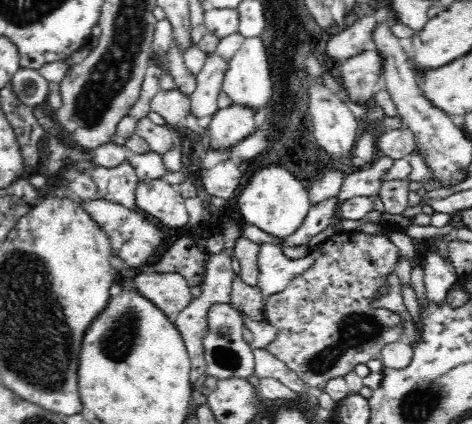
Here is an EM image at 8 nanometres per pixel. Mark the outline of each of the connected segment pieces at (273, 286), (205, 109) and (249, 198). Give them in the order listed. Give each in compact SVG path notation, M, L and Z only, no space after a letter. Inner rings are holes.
M274 244L260 245L257 263L258 287L266 298L288 288L291 280L304 271L300 260L289 260L283 250Z
M208 53L204 66L198 70L196 80L198 86L194 94L189 97L191 102L191 114L198 119L205 116L213 116L218 108L218 96L222 92L224 76L228 72L229 60L220 53Z
M266 163L257 169L236 200L240 219L244 225L254 225L271 235L286 238L302 224L310 212L308 189L284 164Z

